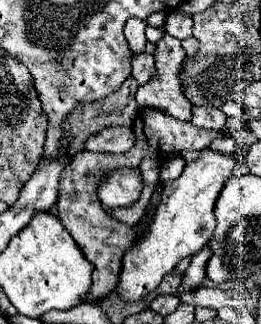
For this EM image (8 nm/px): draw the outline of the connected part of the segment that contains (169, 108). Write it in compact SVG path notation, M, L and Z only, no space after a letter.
M165 35L157 43L157 49L155 49L155 69L157 69L155 77L151 77L145 85L139 85L139 89L137 89L135 99L139 103L139 109L153 107L153 109L165 111L176 119L183 119L183 121L191 119L191 103L183 95L181 83L179 83L179 71L181 71L183 61L185 61L185 53L181 49L181 41L171 35Z

